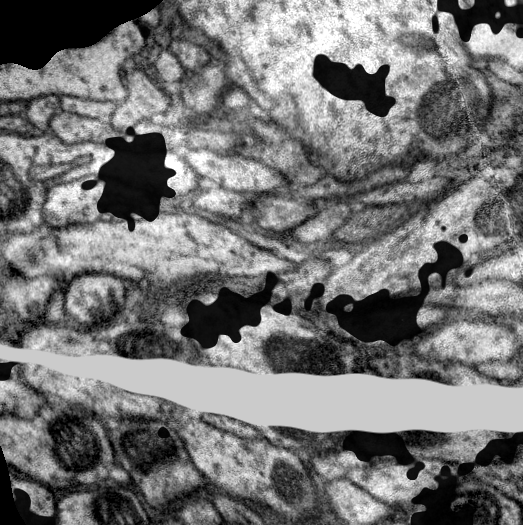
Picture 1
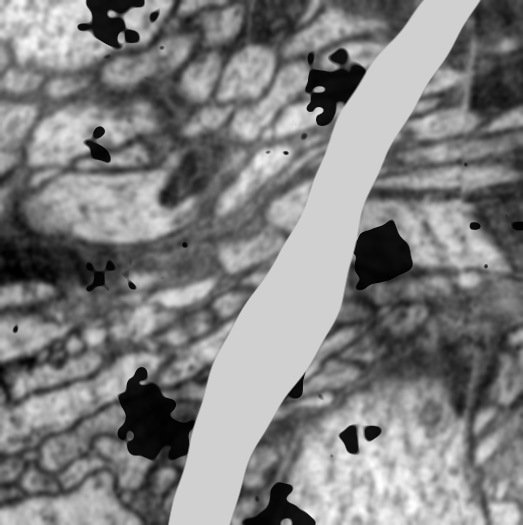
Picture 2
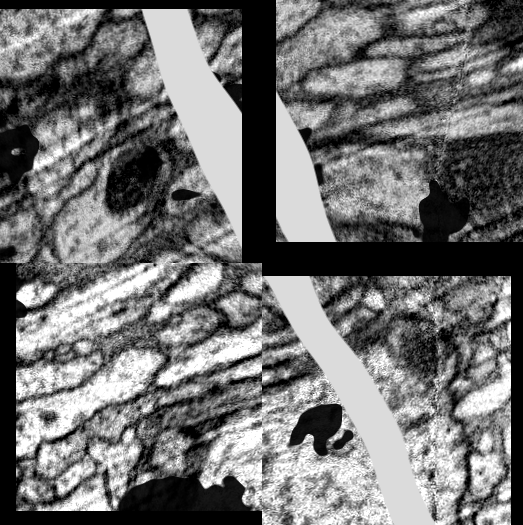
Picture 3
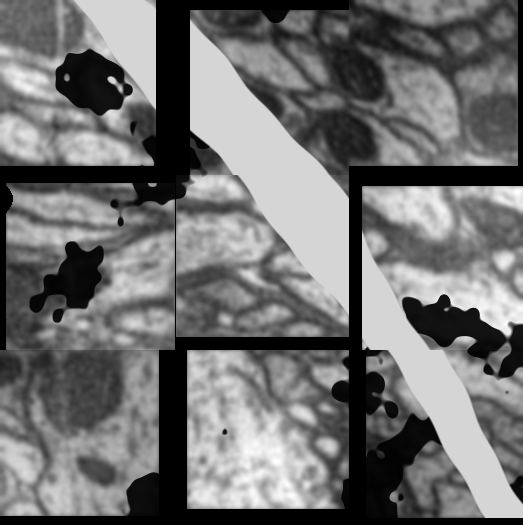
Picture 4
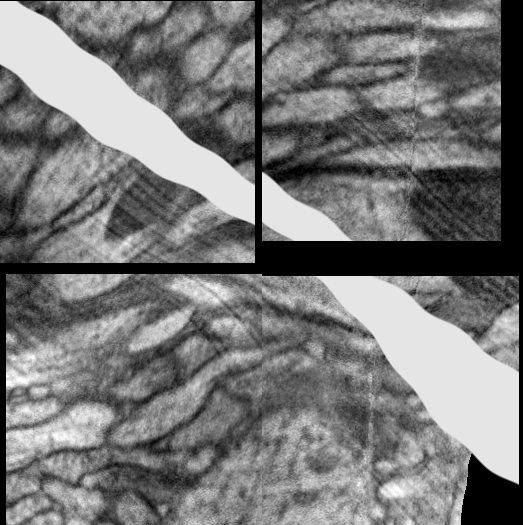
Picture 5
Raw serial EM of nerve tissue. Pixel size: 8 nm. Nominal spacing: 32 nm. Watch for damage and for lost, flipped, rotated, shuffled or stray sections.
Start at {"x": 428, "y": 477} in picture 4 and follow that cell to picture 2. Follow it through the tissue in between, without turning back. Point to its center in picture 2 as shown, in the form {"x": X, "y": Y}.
{"x": 134, "y": 460}

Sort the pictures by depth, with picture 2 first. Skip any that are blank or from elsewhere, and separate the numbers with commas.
2, 5, 3, 1, 4

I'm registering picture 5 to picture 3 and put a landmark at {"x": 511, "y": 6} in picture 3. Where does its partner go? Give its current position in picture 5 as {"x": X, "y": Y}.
{"x": 469, "y": 42}

